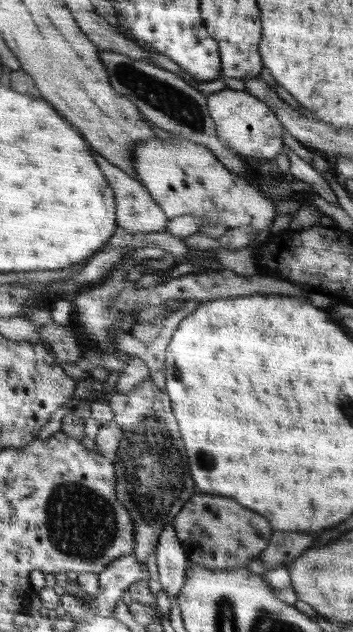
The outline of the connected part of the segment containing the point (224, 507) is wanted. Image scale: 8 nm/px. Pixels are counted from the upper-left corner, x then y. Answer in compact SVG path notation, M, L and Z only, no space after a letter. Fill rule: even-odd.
M200 490L184 504L173 522L176 536L189 562L212 570L246 568L267 547L273 535L270 523L232 498L198 494Z

